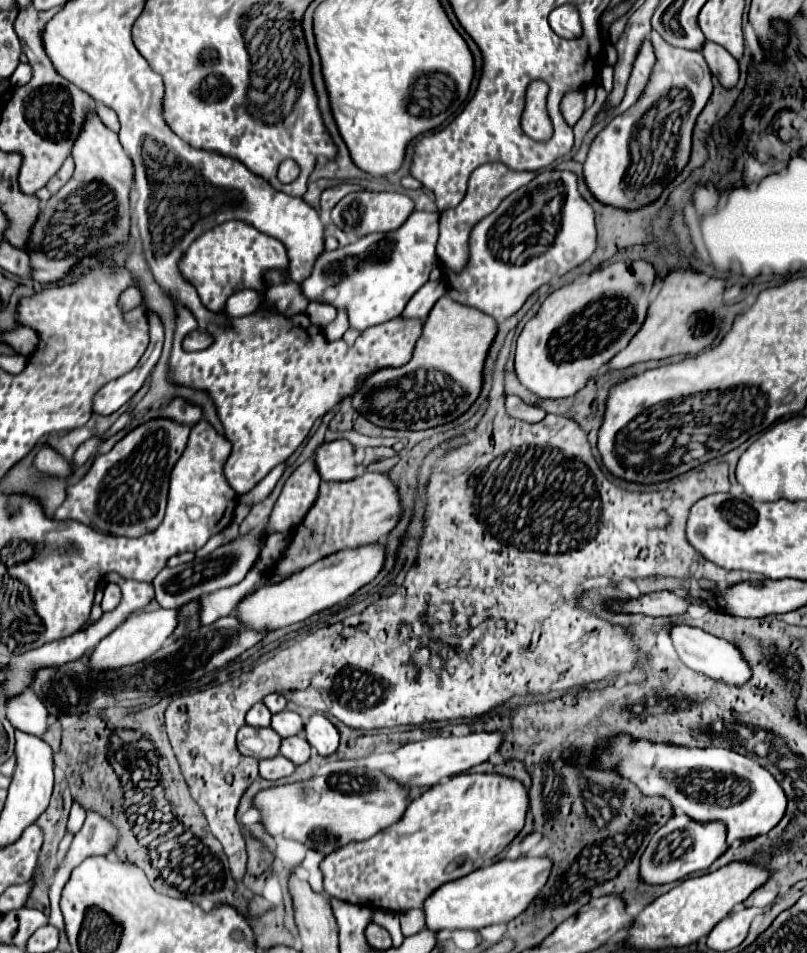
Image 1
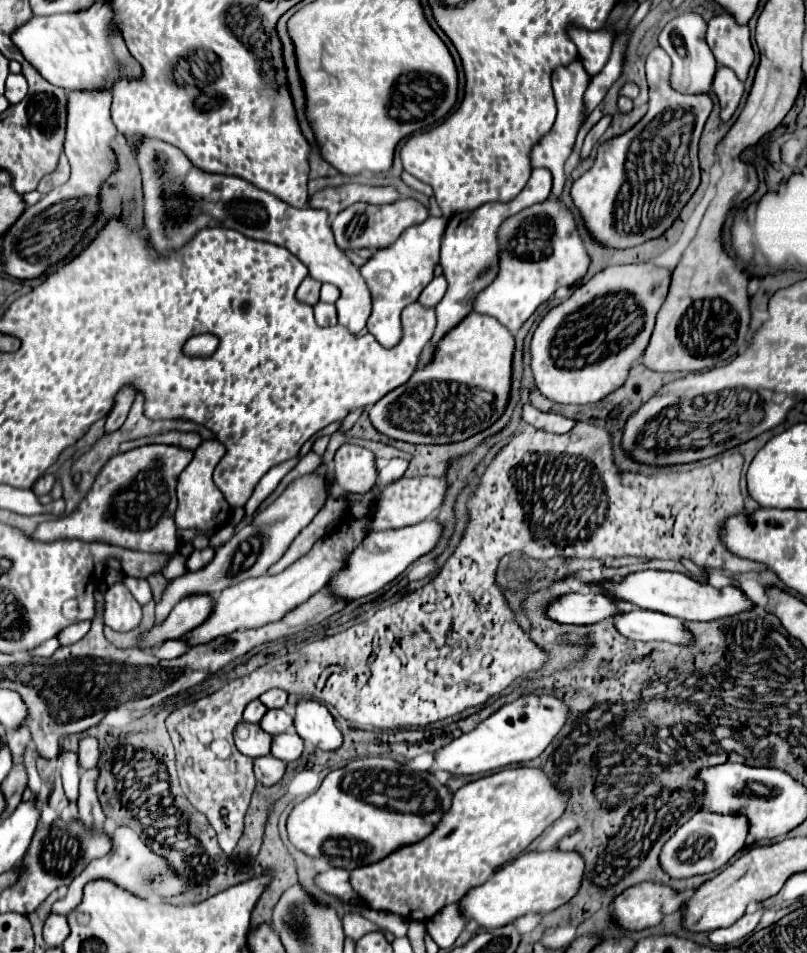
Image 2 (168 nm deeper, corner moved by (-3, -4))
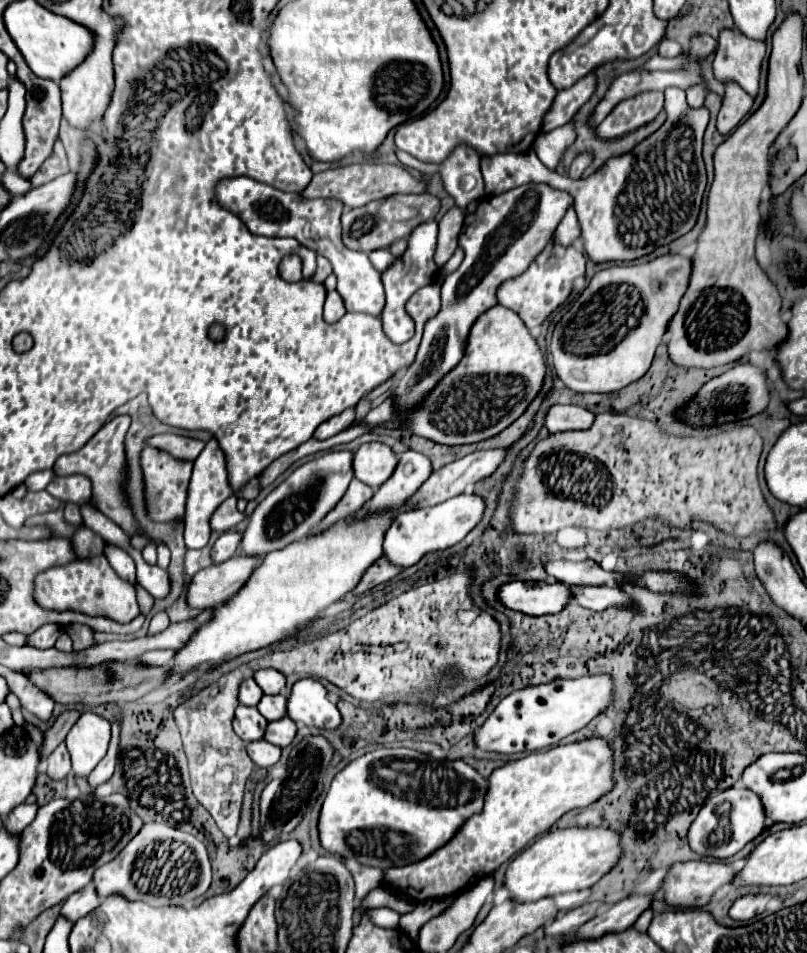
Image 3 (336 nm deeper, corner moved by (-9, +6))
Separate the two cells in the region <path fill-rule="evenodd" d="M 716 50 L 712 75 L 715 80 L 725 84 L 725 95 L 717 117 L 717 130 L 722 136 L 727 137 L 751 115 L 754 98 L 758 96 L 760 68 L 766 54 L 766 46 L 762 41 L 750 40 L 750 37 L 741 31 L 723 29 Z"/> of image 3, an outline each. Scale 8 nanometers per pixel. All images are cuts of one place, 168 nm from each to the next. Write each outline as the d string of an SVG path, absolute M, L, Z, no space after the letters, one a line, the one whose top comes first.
M723 29L712 64L714 79L738 84L751 98L758 96L760 68L766 54L762 41L750 40L741 31Z
M725 84L725 95L717 117L717 130L727 137L743 123L752 110L754 99L744 92L738 84Z

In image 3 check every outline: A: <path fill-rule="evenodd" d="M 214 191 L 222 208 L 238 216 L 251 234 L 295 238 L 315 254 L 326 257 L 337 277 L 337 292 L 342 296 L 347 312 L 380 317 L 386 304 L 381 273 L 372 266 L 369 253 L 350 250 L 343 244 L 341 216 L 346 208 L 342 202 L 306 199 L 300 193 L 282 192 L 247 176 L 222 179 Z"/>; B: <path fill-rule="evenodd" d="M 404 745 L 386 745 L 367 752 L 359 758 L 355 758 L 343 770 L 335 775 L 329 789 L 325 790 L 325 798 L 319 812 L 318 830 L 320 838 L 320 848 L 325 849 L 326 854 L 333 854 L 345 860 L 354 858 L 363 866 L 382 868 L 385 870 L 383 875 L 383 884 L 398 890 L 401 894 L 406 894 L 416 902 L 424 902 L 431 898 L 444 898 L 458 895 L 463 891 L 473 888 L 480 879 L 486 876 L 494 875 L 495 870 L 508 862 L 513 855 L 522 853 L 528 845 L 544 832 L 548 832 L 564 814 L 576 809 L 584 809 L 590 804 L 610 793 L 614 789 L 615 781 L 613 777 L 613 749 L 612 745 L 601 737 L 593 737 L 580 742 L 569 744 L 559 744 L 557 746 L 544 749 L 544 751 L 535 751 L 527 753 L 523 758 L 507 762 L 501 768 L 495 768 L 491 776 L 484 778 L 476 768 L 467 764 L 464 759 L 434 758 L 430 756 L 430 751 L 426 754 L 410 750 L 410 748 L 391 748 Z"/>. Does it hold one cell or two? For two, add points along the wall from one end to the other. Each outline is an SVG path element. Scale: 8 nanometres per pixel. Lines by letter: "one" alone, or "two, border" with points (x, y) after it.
A: one
B: two, border (488, 778), (481, 811), (472, 815), (445, 844), (419, 860), (385, 870)

